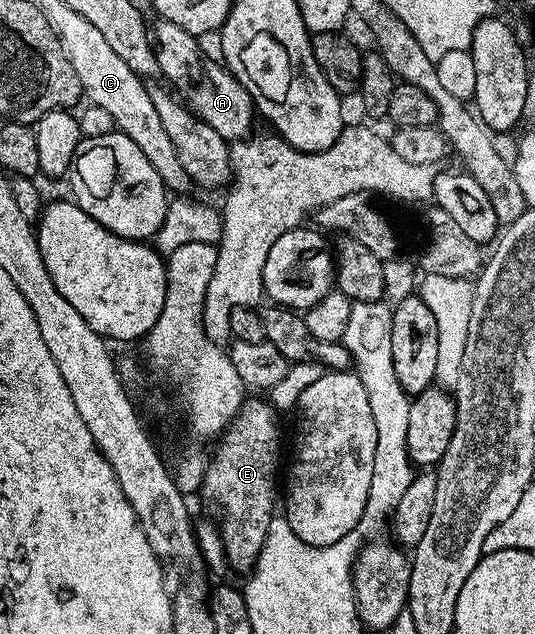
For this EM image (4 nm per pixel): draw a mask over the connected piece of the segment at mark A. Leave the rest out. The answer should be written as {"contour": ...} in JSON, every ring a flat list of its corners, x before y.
{"contour":[[158,19,156,23,155,40,159,45,156,49,157,67,160,75,165,75,173,83,172,91,184,101,189,111,207,122,207,126,211,126,211,130,219,133,224,140,234,142,248,137,255,117,255,105,245,87,229,73,228,68,202,54,197,37,175,26,175,22]]}

